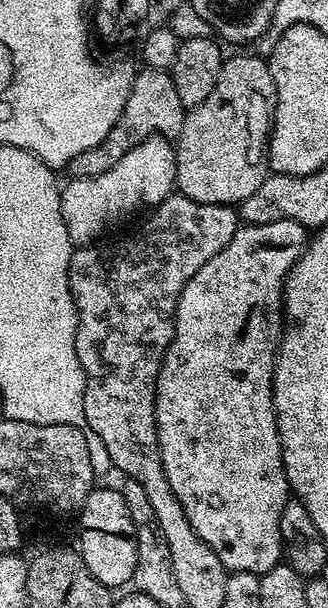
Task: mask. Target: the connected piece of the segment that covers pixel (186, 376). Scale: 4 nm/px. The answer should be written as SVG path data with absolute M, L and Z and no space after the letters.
M277 221L263 225L243 224L239 227L227 245L219 253L212 255L212 259L208 259L208 263L204 263L204 267L200 267L200 271L192 275L192 279L188 279L174 312L174 338L170 346L166 348L166 354L162 356L162 366L156 379L154 402L156 403L158 446L164 475L168 479L168 487L172 487L176 499L180 501L180 507L184 509L184 515L188 517L192 531L196 531L196 535L200 535L200 539L204 539L204 543L208 543L208 547L216 551L220 563L224 563L224 567L230 573L248 571L261 575L283 560L280 515L284 511L286 502L291 500L292 494L284 471L278 420L274 414L274 358L276 346L280 340L280 330L284 325L282 287L286 284L286 277L290 274L290 270L297 266L300 255L306 252L307 244L307 226L295 221Z

